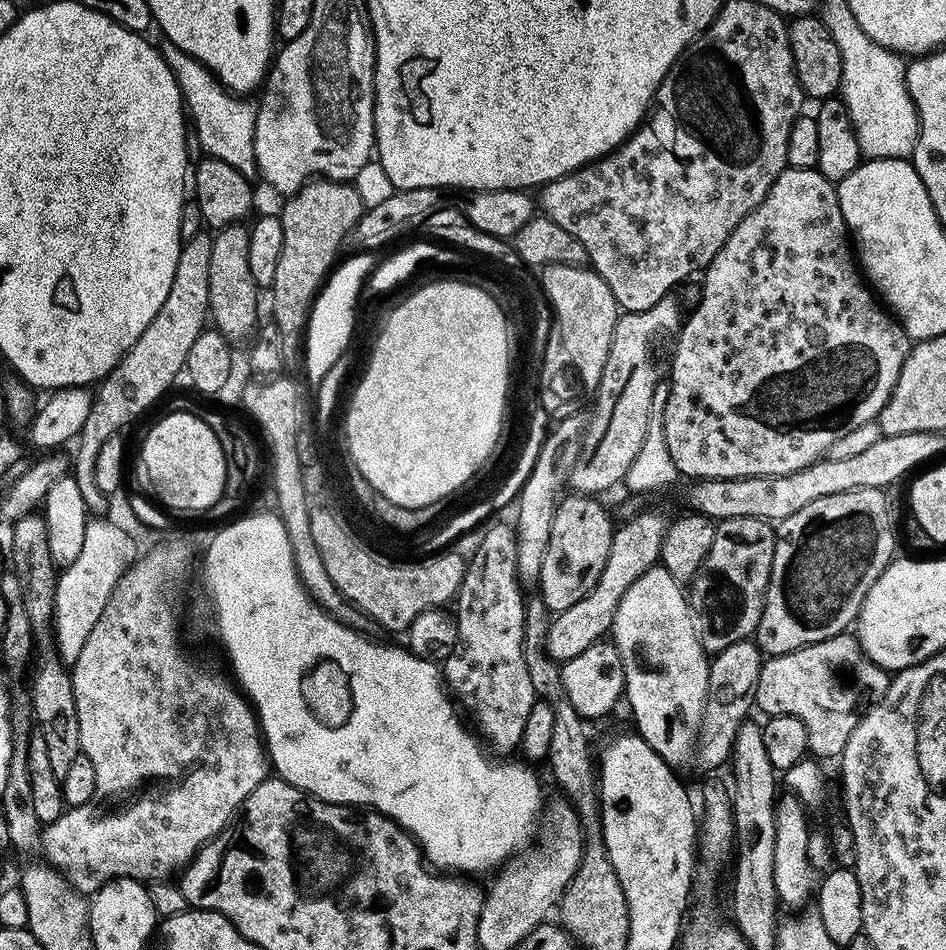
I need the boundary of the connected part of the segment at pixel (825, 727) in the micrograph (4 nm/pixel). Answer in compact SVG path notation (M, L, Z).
M855 635L831 636L790 654L767 657L758 674L755 707L761 708L765 717L798 718L806 726L808 750L813 757L839 758L850 742L850 734L854 734L854 726L858 726L862 709L883 698L889 679L887 670L865 656Z

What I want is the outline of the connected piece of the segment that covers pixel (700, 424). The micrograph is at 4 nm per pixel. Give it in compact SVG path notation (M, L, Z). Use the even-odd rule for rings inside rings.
M787 167L782 174L778 174L774 186L770 186L767 198L753 212L746 214L742 222L738 222L734 234L726 238L722 250L718 250L718 254L709 262L702 276L702 289L701 300L696 308L687 313L675 337L677 340L676 349L672 352L672 378L667 381L669 398L666 399L663 416L666 447L670 450L676 471L681 477L713 480L794 474L794 470L802 470L815 460L827 457L830 446L838 442L842 434L850 434L850 430L873 423L879 417L898 382L902 362L906 362L908 357L910 341L899 320L886 311L885 305L862 279L854 263L854 248L850 243L848 227L842 218L836 184L824 177L819 168Z

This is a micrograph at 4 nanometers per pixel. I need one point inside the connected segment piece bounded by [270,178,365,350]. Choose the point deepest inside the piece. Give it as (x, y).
(315, 220)

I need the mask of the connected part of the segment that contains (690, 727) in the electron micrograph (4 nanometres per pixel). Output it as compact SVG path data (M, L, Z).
M663 565L652 566L624 592L614 614L610 636L622 659L624 696L635 718L637 733L673 768L692 762L707 696L710 660L700 642L697 623L683 585L672 578Z

